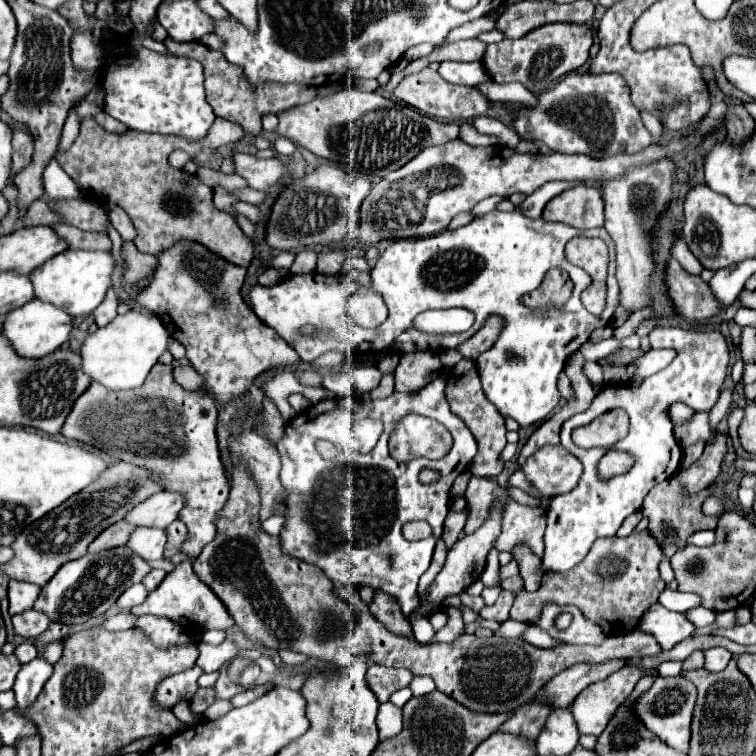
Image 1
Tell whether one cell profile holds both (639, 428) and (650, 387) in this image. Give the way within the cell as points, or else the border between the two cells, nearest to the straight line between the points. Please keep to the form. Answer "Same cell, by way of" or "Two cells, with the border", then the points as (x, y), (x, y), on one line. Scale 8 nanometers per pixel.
Same cell, by way of (636, 407)

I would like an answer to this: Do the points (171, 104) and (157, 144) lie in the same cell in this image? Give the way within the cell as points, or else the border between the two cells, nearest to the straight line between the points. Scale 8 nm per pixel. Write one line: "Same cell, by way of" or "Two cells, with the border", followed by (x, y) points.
Two cells, with the border (128, 129), (202, 141), (202, 139), (206, 139), (208, 131), (212, 128), (217, 118)

